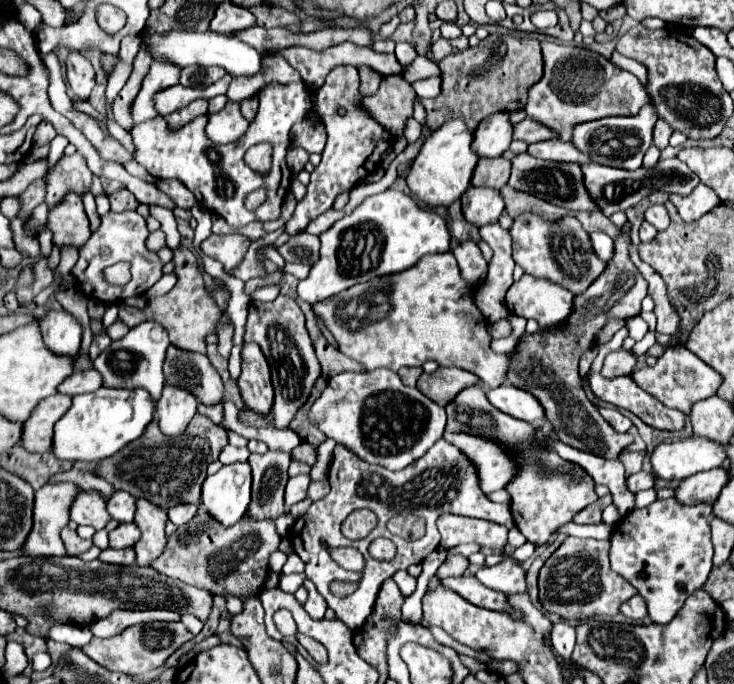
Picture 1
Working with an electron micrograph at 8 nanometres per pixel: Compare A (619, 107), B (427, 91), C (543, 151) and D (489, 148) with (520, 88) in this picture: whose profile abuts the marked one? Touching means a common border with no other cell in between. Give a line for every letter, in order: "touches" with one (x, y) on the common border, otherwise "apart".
A: touches (540, 77)
B: touches (440, 88)
C: apart
D: touches (490, 115)

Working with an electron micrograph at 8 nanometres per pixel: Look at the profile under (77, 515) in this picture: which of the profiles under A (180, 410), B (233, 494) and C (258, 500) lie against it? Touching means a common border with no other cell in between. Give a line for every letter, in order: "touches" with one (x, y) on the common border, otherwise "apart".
A: apart
B: apart
C: apart

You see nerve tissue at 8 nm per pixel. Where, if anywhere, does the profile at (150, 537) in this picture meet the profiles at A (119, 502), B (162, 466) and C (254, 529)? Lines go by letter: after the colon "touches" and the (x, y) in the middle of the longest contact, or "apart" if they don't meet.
A: touches (136, 510)
B: touches (152, 503)
C: touches (162, 553)

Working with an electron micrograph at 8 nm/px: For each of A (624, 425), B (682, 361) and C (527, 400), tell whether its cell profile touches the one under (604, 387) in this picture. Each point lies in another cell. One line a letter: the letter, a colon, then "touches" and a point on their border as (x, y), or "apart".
A: touches (615, 407)
B: touches (656, 397)
C: apart

